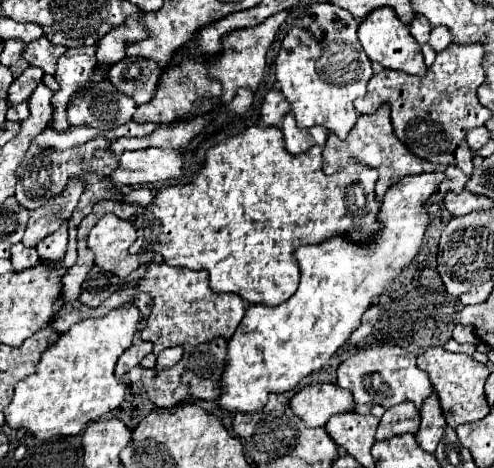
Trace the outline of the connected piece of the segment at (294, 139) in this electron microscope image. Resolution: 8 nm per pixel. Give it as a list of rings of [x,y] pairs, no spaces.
[[[288,113],[282,119],[282,133],[284,133],[286,149],[292,155],[304,153],[312,145],[324,145],[326,137],[328,137],[328,133],[326,133],[326,129],[322,129],[322,125],[314,125],[314,129],[298,129],[292,113]]]

